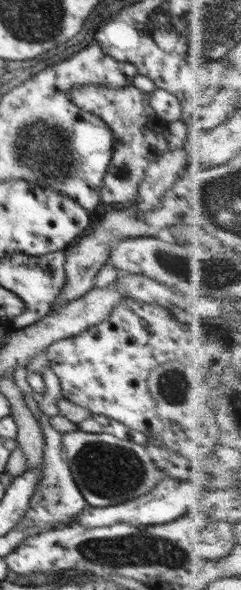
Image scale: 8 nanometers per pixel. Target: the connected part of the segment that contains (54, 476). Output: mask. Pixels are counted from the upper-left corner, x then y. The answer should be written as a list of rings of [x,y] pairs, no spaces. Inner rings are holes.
[[[41,410],[40,417],[41,425],[45,436],[46,448],[43,452],[43,467],[41,472],[40,488],[35,491],[29,504],[27,513],[17,522],[21,526],[35,526],[35,528],[43,528],[44,531],[49,531],[53,528],[53,524],[57,522],[71,522],[86,508],[86,501],[82,493],[78,490],[76,482],[74,482],[70,467],[65,462],[62,454],[62,434],[54,430],[49,423],[49,417]]]

